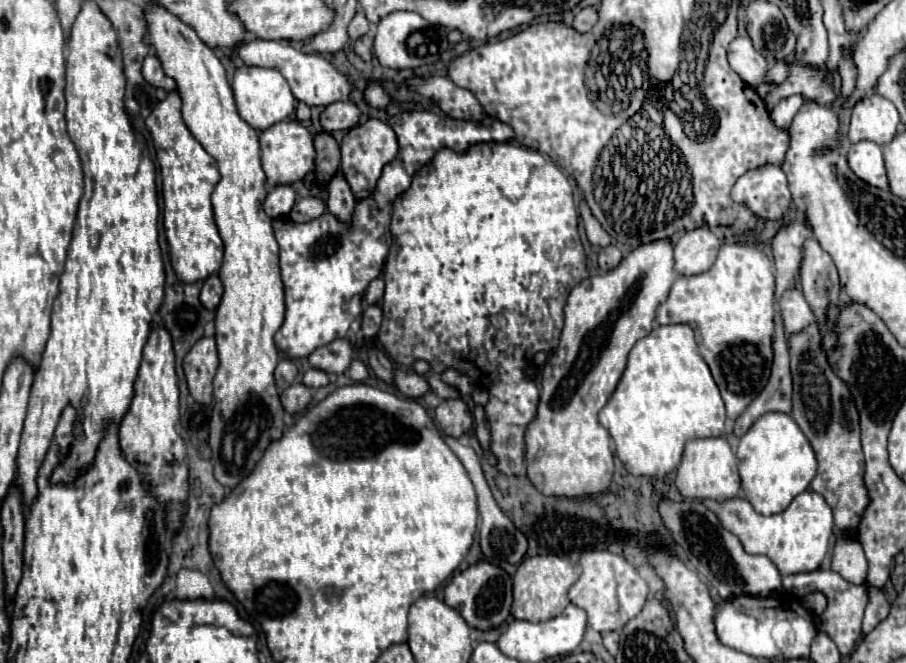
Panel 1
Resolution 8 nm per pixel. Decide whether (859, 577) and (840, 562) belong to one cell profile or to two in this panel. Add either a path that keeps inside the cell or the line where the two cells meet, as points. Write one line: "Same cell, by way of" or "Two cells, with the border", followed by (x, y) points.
Same cell, by way of (844, 564)

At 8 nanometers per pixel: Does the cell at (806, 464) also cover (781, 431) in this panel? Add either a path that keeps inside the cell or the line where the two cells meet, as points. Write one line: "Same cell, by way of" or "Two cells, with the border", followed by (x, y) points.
Same cell, by way of (792, 449)

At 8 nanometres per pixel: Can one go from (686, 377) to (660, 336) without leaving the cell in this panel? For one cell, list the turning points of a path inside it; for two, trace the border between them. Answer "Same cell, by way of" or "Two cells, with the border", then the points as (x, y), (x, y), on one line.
Same cell, by way of (671, 358)

